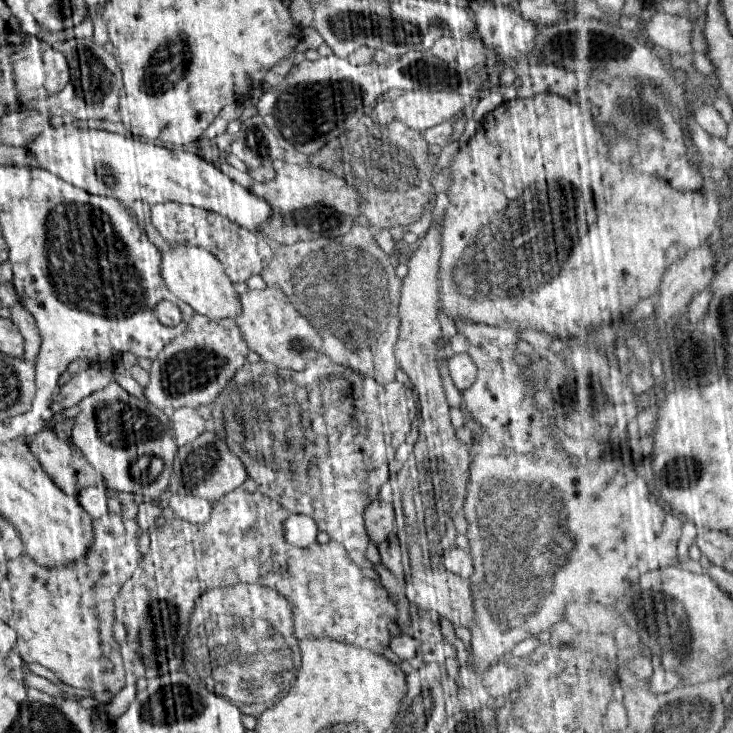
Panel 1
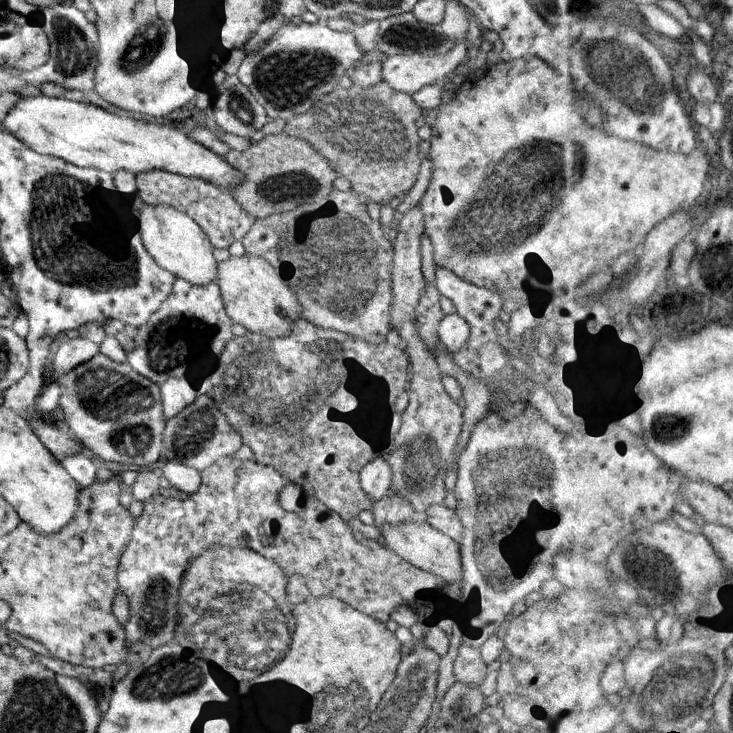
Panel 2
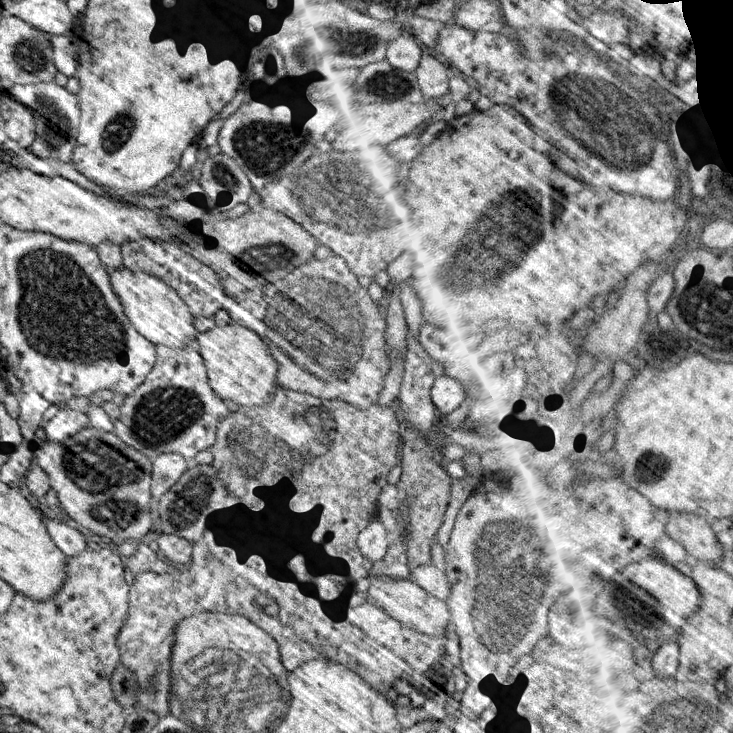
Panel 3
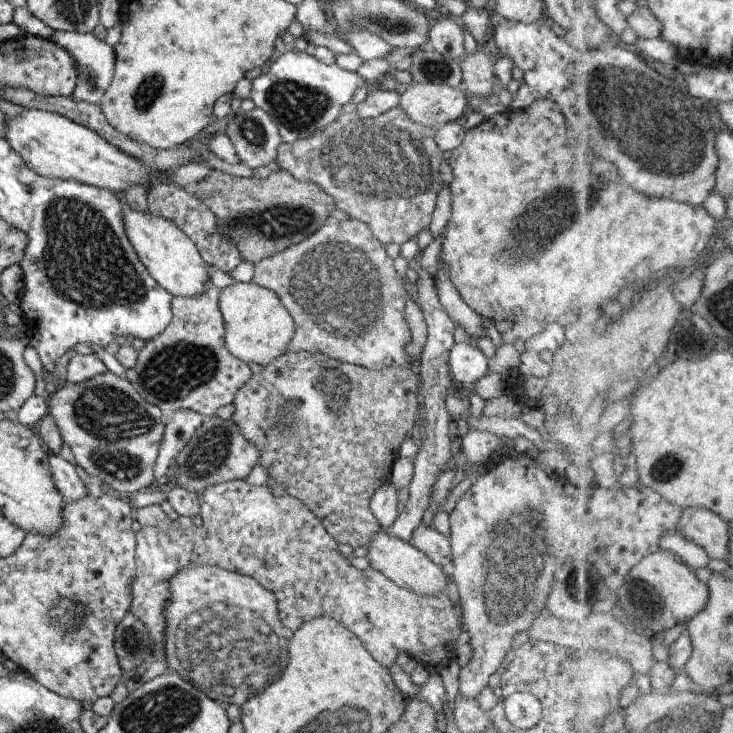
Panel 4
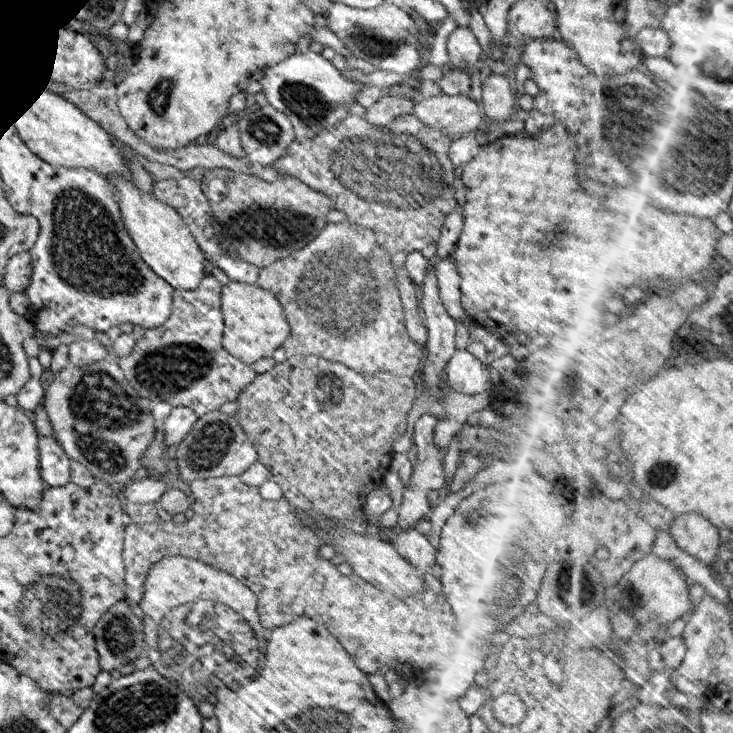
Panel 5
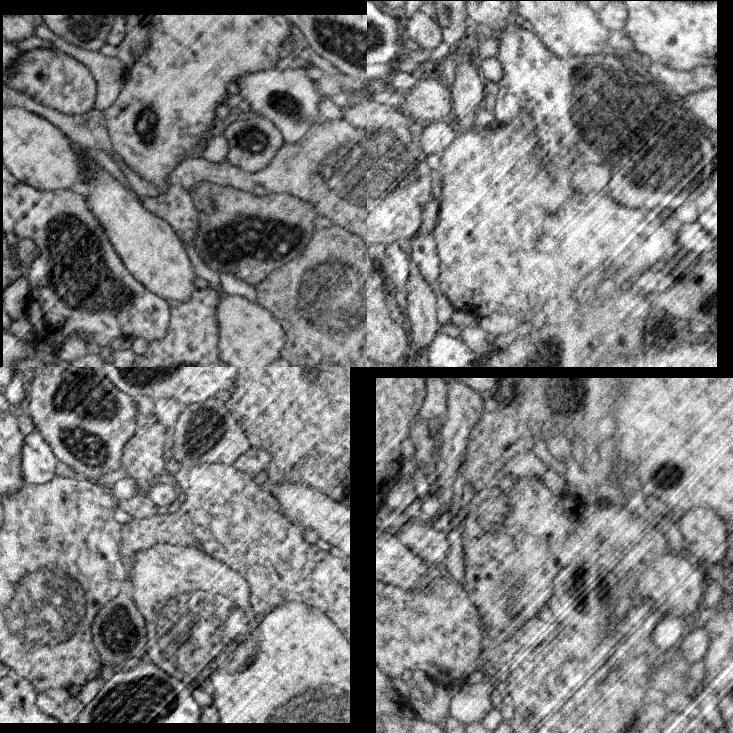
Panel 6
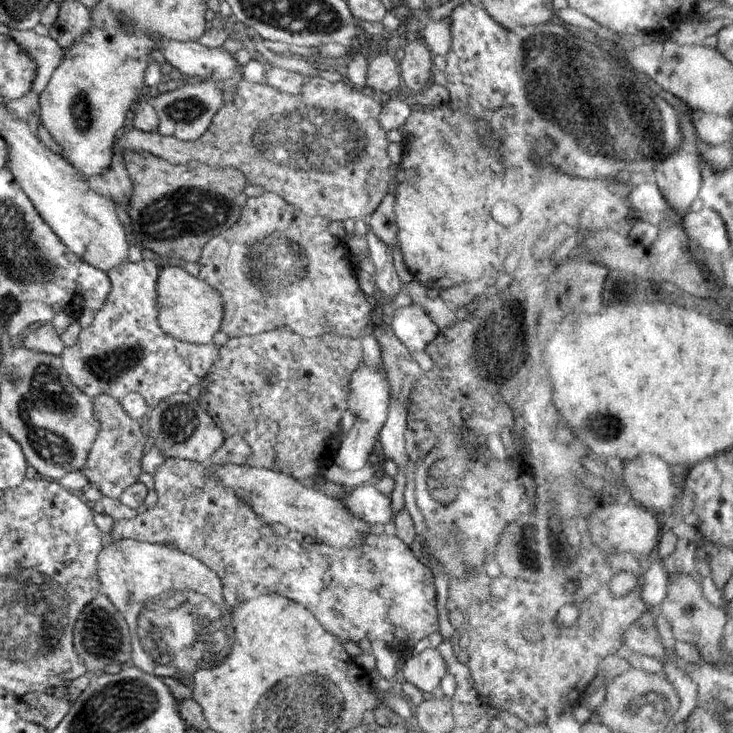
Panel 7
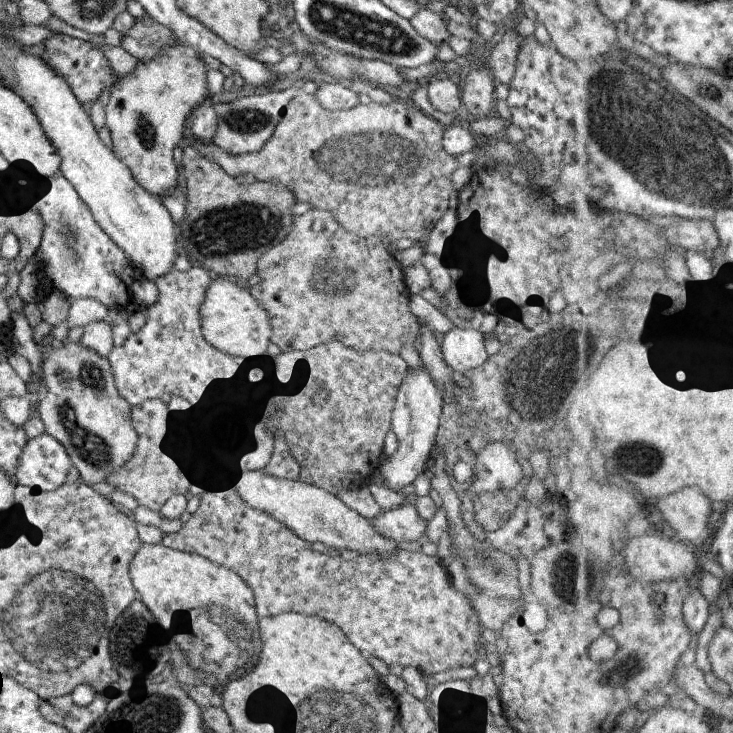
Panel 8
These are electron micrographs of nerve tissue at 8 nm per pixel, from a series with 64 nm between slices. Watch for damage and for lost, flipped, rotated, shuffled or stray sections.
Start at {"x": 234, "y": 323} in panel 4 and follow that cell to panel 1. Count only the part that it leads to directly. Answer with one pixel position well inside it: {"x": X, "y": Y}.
{"x": 280, "y": 336}

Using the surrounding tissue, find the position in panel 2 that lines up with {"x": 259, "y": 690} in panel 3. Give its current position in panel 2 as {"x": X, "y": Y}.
{"x": 260, "y": 619}

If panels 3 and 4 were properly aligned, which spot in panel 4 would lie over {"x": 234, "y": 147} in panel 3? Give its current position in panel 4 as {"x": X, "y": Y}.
{"x": 268, "y": 107}

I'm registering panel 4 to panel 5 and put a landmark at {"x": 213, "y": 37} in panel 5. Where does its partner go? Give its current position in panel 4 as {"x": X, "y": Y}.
{"x": 195, "y": 39}

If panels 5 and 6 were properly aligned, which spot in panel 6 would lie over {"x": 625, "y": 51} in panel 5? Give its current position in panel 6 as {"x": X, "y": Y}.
{"x": 590, "y": 29}

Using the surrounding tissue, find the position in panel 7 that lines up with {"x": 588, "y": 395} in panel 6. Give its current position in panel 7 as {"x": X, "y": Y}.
{"x": 529, "y": 352}

